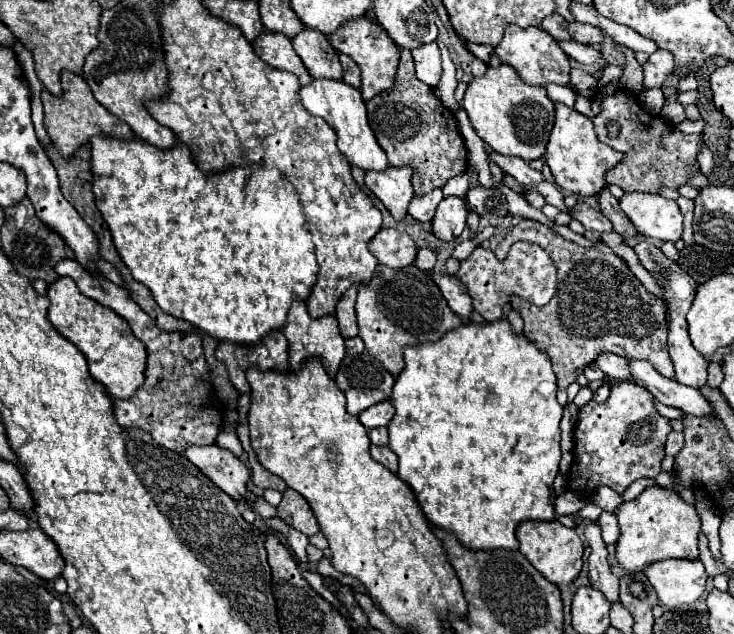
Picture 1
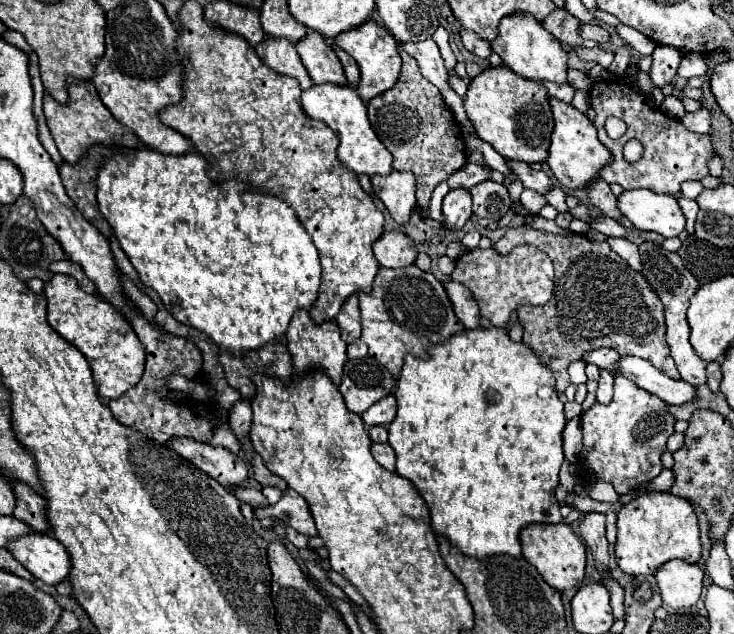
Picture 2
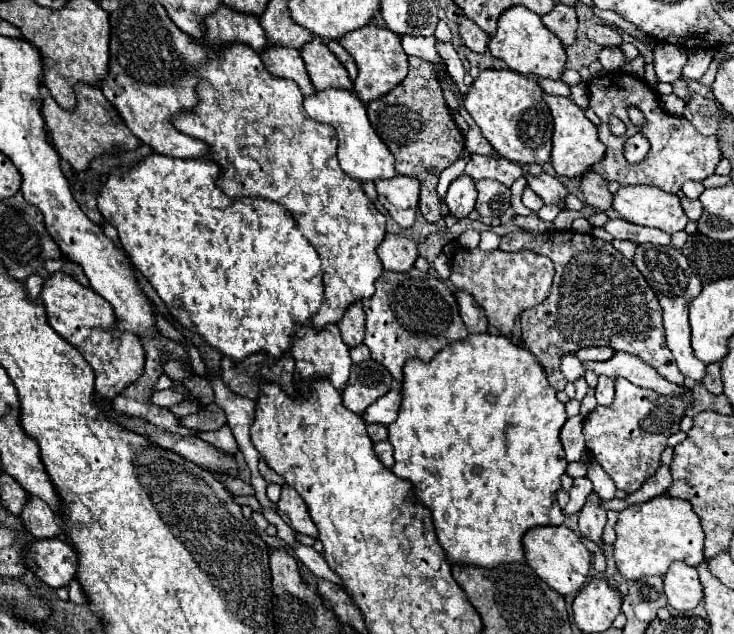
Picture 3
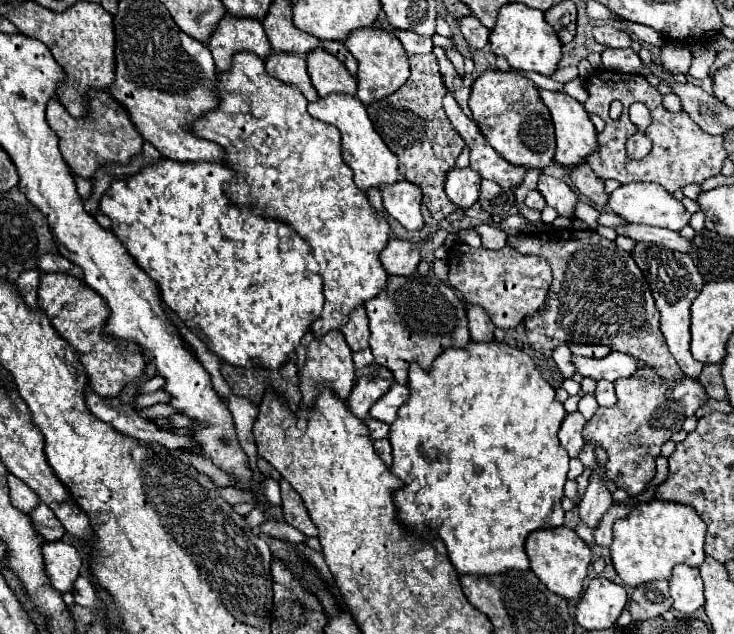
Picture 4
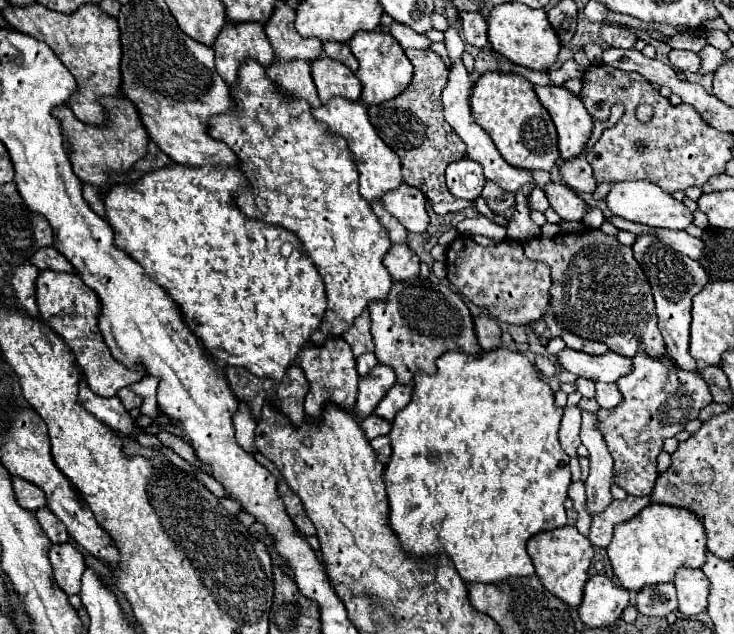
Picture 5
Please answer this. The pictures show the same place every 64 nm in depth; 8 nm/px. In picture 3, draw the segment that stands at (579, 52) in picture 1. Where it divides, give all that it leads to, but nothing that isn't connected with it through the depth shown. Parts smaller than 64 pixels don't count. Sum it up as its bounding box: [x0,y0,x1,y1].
[598,48,628,70]

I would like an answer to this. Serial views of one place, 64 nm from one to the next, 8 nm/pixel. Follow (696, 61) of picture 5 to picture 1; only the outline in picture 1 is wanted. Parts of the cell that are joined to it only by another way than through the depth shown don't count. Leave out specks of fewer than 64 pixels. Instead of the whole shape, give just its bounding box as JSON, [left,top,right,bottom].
[644,48,674,88]

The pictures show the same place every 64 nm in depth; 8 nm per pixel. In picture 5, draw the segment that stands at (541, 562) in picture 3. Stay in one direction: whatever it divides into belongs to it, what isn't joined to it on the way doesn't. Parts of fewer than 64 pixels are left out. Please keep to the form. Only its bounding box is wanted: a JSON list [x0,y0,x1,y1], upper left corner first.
[528,526,592,608]

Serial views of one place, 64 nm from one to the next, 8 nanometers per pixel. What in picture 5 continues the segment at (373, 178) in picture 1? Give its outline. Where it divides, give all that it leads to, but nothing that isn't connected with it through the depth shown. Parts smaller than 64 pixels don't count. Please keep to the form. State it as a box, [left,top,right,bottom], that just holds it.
[382,184,430,234]

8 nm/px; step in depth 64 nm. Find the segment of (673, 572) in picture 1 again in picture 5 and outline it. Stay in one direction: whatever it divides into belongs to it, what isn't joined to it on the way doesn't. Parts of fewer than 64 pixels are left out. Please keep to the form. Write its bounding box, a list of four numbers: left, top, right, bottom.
[674,568,708,616]

